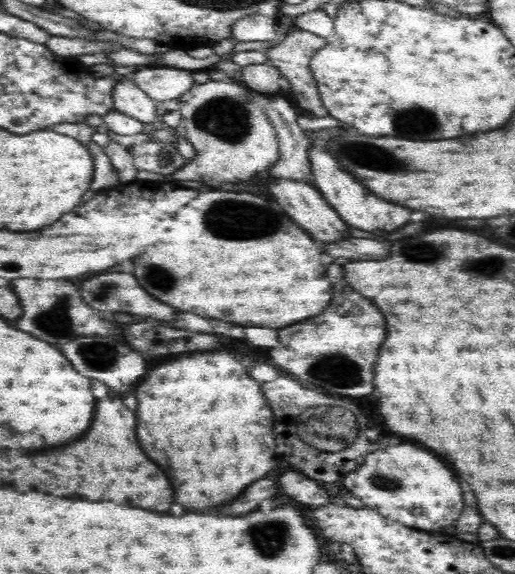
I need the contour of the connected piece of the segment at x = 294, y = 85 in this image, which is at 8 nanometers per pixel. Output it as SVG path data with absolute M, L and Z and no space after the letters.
M293 25L292 29L288 30L285 39L275 42L274 47L268 48L262 53L254 50L237 52L231 61L237 63L241 68L248 67L248 65L258 65L259 62L275 67L290 82L292 97L294 97L293 104L301 113L315 117L326 117L329 115L329 111L321 100L318 83L310 69L310 61L316 51L320 51L327 43L325 38L303 29L297 29L297 26Z

